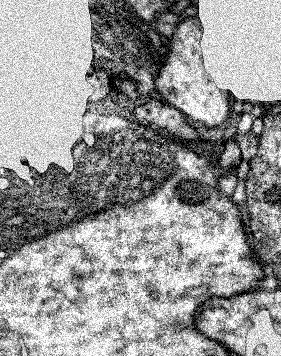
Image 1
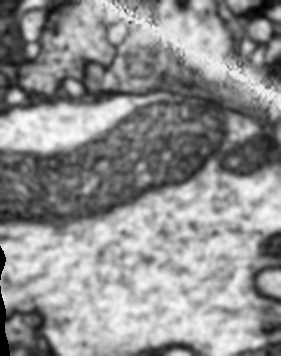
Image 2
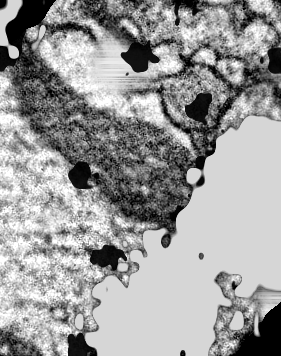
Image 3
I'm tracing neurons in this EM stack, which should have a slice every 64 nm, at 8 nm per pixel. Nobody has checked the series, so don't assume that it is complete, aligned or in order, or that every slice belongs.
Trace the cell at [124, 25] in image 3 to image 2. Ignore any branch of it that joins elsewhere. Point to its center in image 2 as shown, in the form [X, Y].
[76, 89]

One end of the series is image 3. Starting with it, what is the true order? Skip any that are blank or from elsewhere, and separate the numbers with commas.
3, 2, 1

